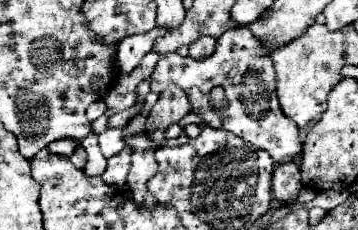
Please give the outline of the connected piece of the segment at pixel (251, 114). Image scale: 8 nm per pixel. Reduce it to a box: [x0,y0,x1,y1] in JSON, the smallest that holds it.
[150,26,302,162]

